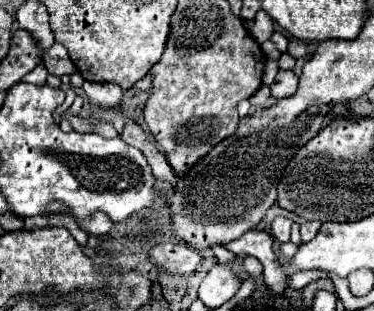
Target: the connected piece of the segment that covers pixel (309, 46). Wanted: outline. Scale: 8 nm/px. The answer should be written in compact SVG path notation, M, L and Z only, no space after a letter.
M290 39L290 45L288 45L288 53L296 59L310 55L314 49L316 49L316 43L304 43L304 41L298 41L298 39Z

